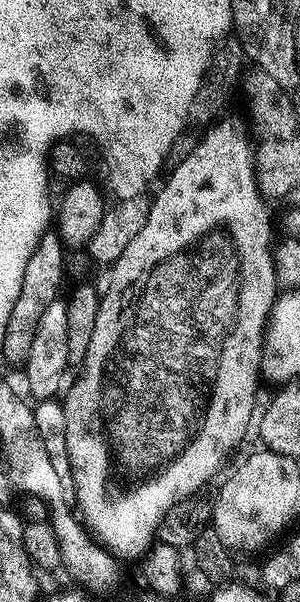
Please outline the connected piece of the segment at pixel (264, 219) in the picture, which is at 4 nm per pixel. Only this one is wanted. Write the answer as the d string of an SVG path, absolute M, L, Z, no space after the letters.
M218 123L208 126L199 136L198 147L174 164L176 167L171 171L171 180L151 199L151 212L141 233L129 241L125 253L121 253L119 260L110 268L111 280L107 283L107 292L104 290L99 300L97 325L93 325L93 337L78 372L79 380L72 385L71 392L70 387L66 392L67 444L73 472L73 495L79 498L78 514L90 534L118 558L120 555L123 559L135 559L138 555L146 556L152 550L164 517L175 505L206 488L203 486L222 469L227 455L233 454L235 446L246 437L247 426L250 423L252 426L256 414L255 394L261 384L263 341L277 298L271 215L267 212L268 204L257 182L255 147L247 136L248 128L238 127L235 123Z

